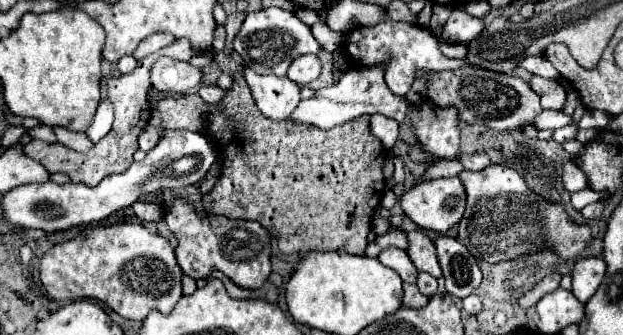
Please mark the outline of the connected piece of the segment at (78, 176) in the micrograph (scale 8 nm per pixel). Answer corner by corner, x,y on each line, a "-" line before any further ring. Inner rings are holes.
176,39
172,45
152,53
146,59
140,59
132,73
118,75
118,77
112,77
112,79
106,81
106,97
114,105
116,119
114,119
114,125
108,131
108,135
104,135
88,153
78,153
74,149
64,147
62,143
42,143
38,139
32,139
28,143
28,157
42,163
50,173
66,173
74,183
98,185
104,177
108,177
112,173
124,173
124,169
128,169
132,165
132,155
138,149
138,135
150,121
150,113
148,113
148,107
150,107
150,103
148,103
150,77
148,77
148,73
150,73
154,61
162,55
168,55
172,59
190,61
192,51
190,51
188,39

